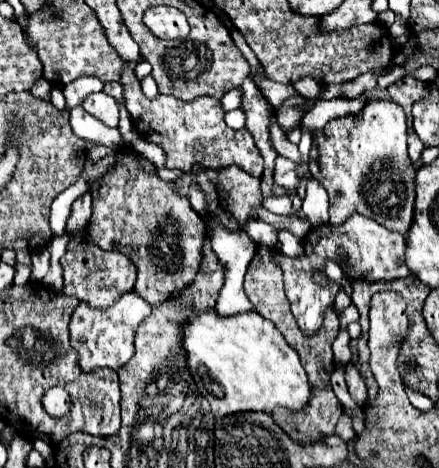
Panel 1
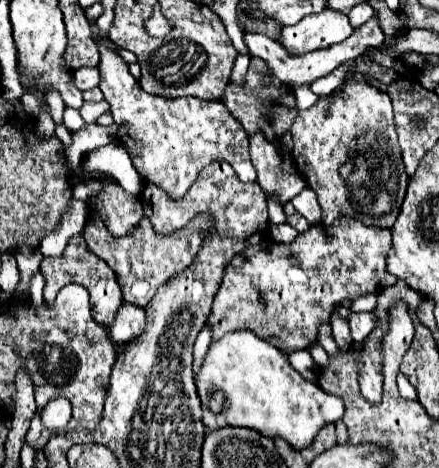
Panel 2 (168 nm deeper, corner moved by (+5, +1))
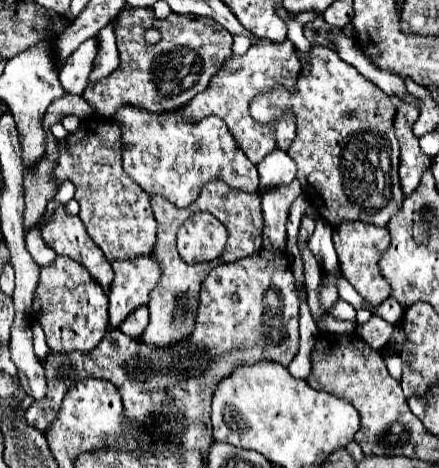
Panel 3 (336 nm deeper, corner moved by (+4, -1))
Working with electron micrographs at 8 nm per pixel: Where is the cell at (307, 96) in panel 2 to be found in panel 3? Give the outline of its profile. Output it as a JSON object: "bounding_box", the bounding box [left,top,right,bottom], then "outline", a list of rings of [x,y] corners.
{"bounding_box":[278,9,311,54],"outline":[[[284,9],[278,10],[278,15],[288,23],[288,35],[287,38],[290,39],[295,47],[302,51],[305,54],[308,54],[310,52],[311,43],[309,40],[306,39],[306,37],[303,34],[304,26],[300,25],[299,23],[296,23],[291,17],[290,14],[285,11]]]}

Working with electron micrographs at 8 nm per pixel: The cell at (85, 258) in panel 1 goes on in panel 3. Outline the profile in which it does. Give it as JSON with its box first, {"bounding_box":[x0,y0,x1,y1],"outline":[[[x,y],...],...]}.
{"bounding_box":[30,255,108,351],"outline":[[[60,255],[52,265],[42,267],[40,285],[36,289],[34,311],[30,321],[38,319],[46,331],[48,347],[60,351],[92,351],[108,331],[108,295],[102,285],[92,279],[88,269]]]}

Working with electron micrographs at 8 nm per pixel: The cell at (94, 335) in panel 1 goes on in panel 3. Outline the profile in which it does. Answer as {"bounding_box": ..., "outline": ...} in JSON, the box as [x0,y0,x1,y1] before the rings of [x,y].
{"bounding_box":[120,307,148,339],"outline":[[[138,307],[136,311],[132,311],[132,315],[128,315],[128,319],[124,319],[120,331],[132,339],[140,339],[146,325],[148,325],[148,307]]]}

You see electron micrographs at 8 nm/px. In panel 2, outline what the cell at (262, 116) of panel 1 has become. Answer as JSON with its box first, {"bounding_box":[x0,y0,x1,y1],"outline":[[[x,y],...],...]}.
{"bounding_box":[249,133,305,205],"outline":[[[261,133],[249,137],[251,141],[251,161],[257,171],[257,183],[267,197],[275,197],[281,205],[291,201],[305,189],[305,181],[299,175],[285,173],[281,169],[281,157],[273,143],[269,143]]]}

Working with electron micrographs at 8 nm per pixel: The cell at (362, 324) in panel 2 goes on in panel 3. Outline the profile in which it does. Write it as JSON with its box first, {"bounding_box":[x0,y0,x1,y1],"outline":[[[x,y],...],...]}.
{"bounding_box":[354,317,392,349],"outline":[[[370,317],[366,323],[358,325],[354,331],[360,339],[364,339],[364,343],[368,343],[372,349],[380,349],[384,347],[384,343],[388,343],[390,333],[392,333],[392,325],[386,323],[382,317]]]}

